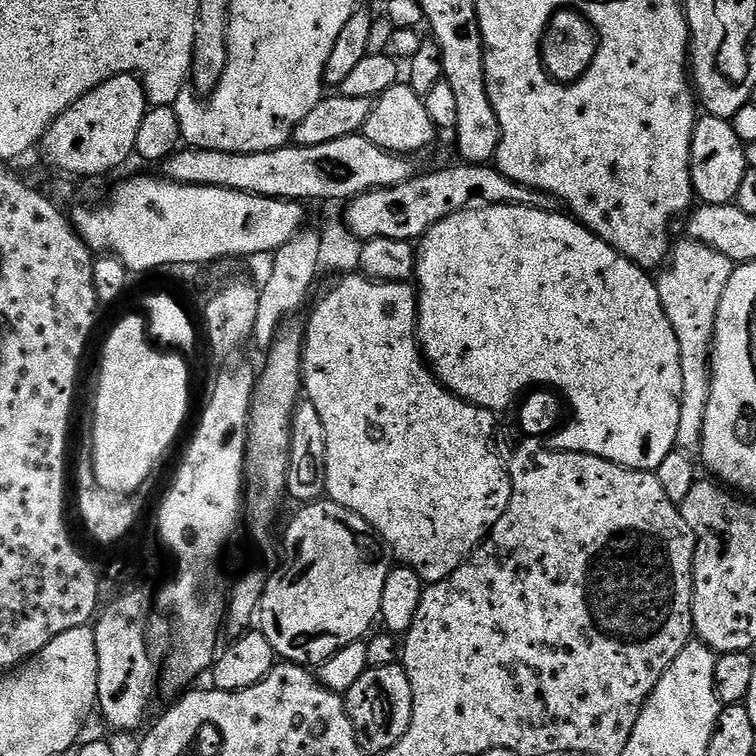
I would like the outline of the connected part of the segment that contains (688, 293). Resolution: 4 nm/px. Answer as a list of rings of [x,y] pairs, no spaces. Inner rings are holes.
[[[681,238],[673,243],[666,263],[655,277],[658,298],[662,298],[662,310],[666,310],[670,326],[674,326],[674,338],[678,338],[678,358],[682,361],[682,398],[678,410],[676,448],[689,454],[695,453],[702,442],[714,326],[718,306],[722,302],[722,294],[726,294],[726,282],[730,282],[733,267],[732,260],[726,258],[726,254],[702,241]]]

